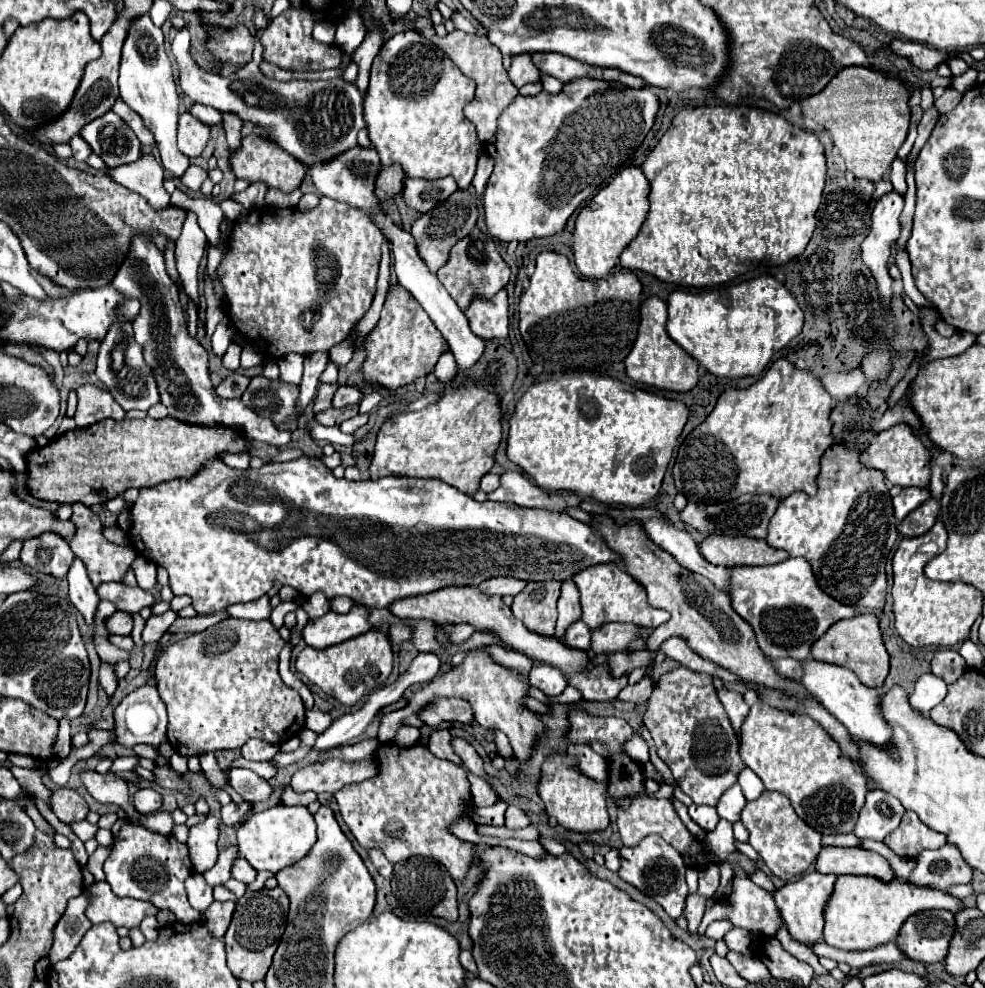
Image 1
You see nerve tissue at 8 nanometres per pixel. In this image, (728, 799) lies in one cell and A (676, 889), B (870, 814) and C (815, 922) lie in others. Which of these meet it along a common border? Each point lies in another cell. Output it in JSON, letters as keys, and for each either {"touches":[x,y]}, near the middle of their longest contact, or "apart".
{"A":"apart","B":"apart","C":"apart"}

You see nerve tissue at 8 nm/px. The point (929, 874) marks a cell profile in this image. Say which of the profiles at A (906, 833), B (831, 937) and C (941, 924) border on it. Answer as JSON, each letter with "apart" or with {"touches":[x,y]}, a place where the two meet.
{"A":{"touches":[930,849]},"B":{"touches":[925,885]},"C":"apart"}

